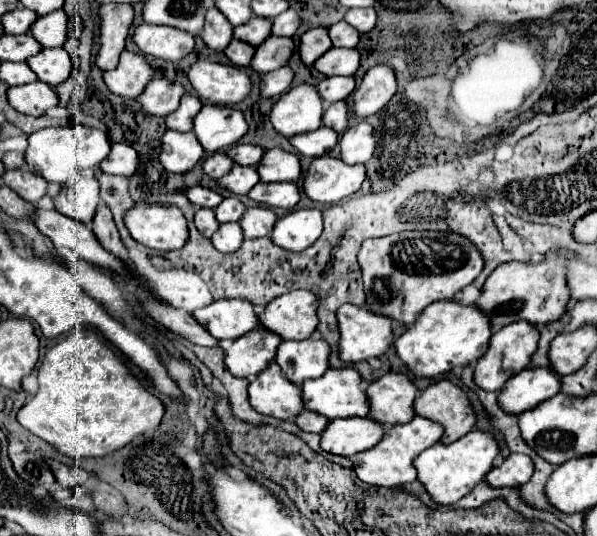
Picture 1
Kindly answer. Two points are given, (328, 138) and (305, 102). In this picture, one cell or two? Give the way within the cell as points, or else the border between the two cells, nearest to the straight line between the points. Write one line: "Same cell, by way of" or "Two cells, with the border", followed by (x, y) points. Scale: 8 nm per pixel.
Two cells, with the border (289, 139), (293, 136), (296, 136), (297, 134), (312, 132), (313, 130), (320, 128), (322, 125)

